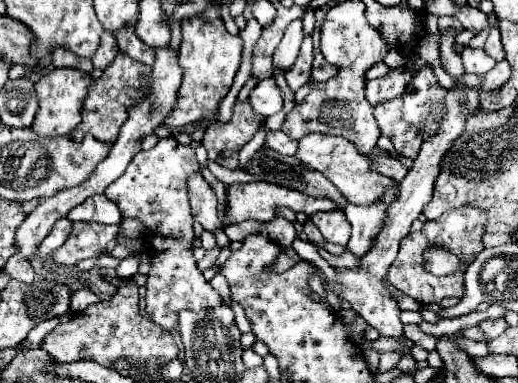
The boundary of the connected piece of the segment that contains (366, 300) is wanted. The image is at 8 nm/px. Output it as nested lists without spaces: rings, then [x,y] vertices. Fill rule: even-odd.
[[[458,83],[456,87],[452,87],[446,93],[446,115],[440,123],[440,127],[436,129],[436,133],[428,135],[422,143],[420,155],[414,159],[414,165],[410,169],[410,173],[404,177],[404,181],[400,183],[400,191],[398,191],[398,201],[394,201],[394,205],[390,205],[390,209],[386,209],[386,221],[380,229],[380,233],[376,235],[376,243],[374,247],[366,253],[366,257],[360,259],[360,267],[352,269],[344,275],[336,273],[334,267],[328,265],[328,261],[320,259],[316,265],[322,269],[324,277],[330,281],[338,281],[344,283],[342,289],[342,299],[346,299],[352,309],[374,329],[380,331],[380,335],[384,337],[400,337],[404,331],[404,325],[400,321],[400,307],[394,301],[392,293],[384,287],[384,279],[388,275],[390,263],[394,261],[394,257],[398,255],[398,245],[400,241],[410,233],[410,225],[420,217],[424,205],[430,201],[432,191],[434,191],[434,181],[442,169],[442,157],[452,149],[454,141],[464,133],[464,125],[466,125],[466,115],[472,113],[478,107],[478,89],[476,87],[468,87]],[[462,95],[466,95],[466,101],[462,103]]]

